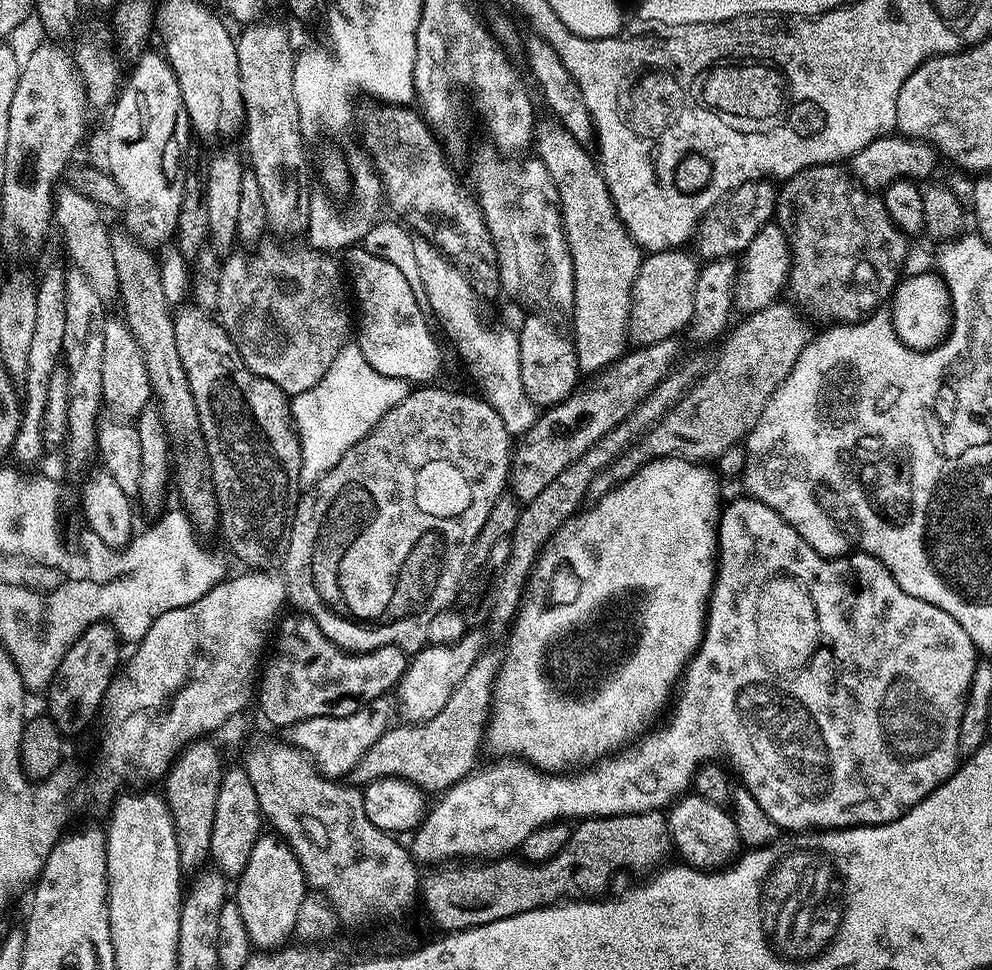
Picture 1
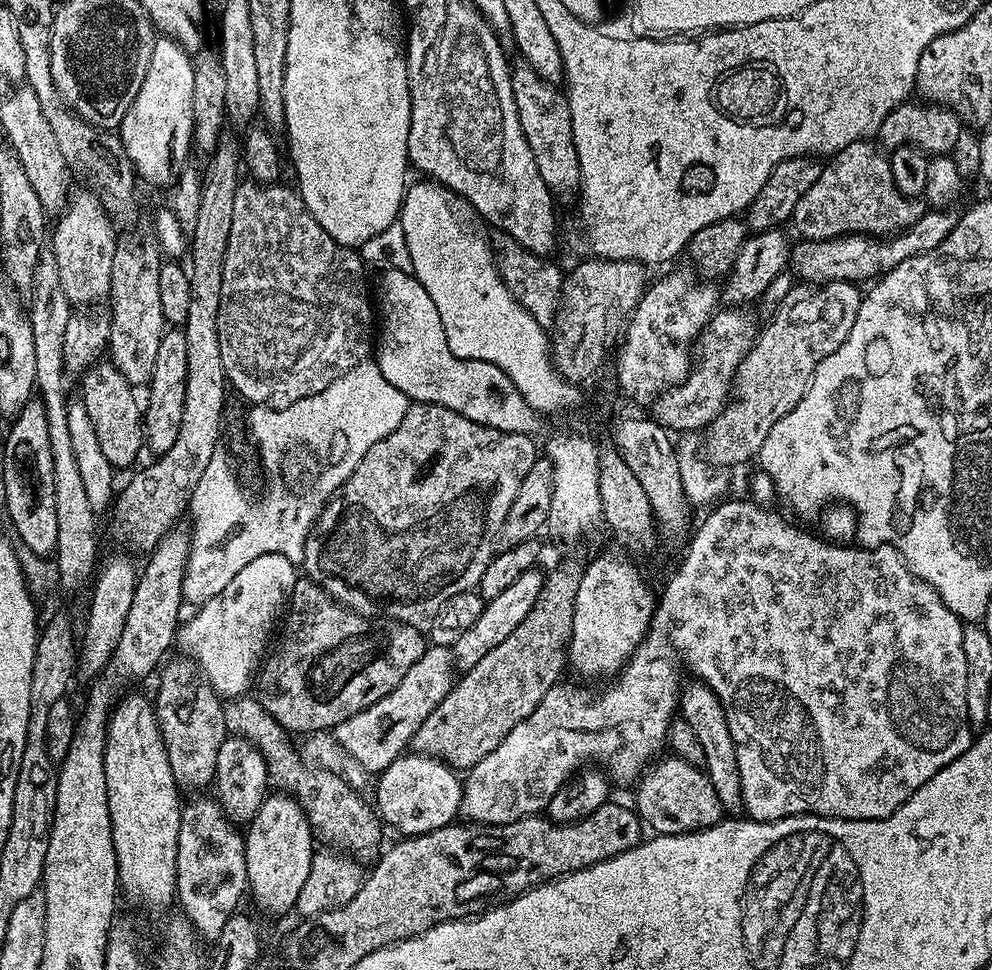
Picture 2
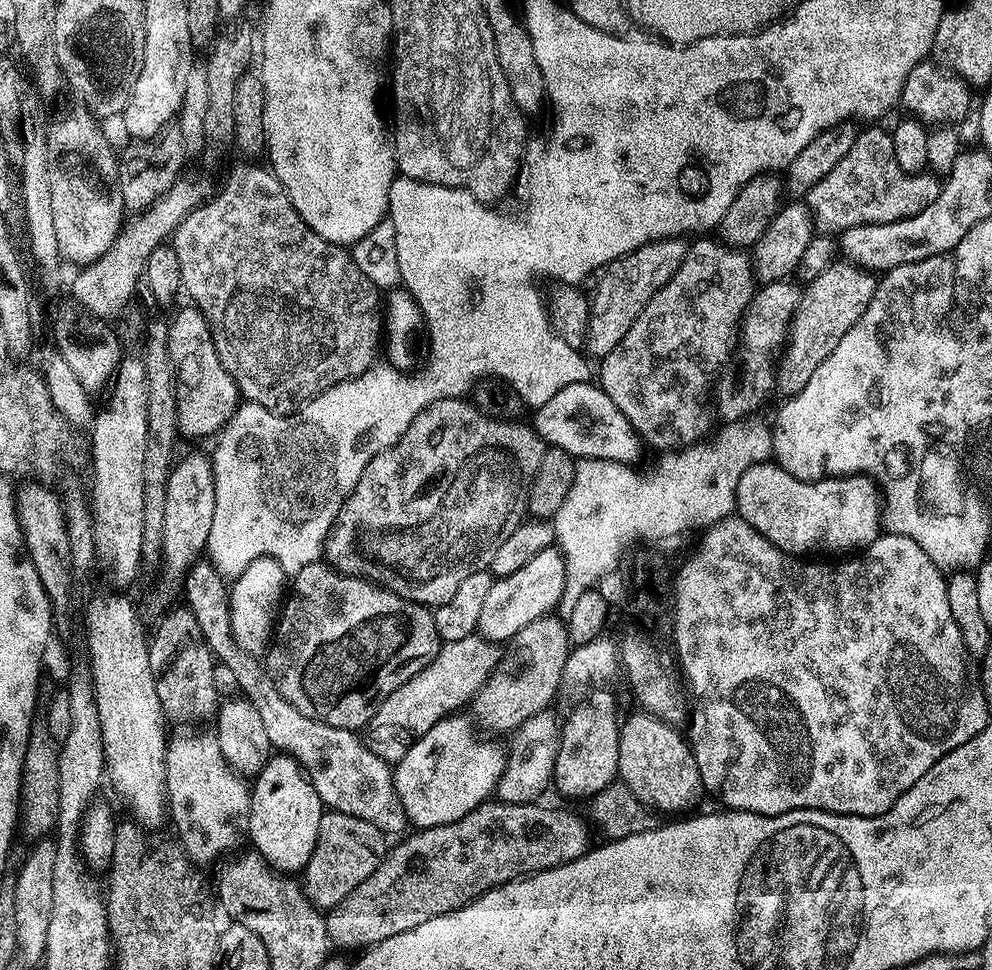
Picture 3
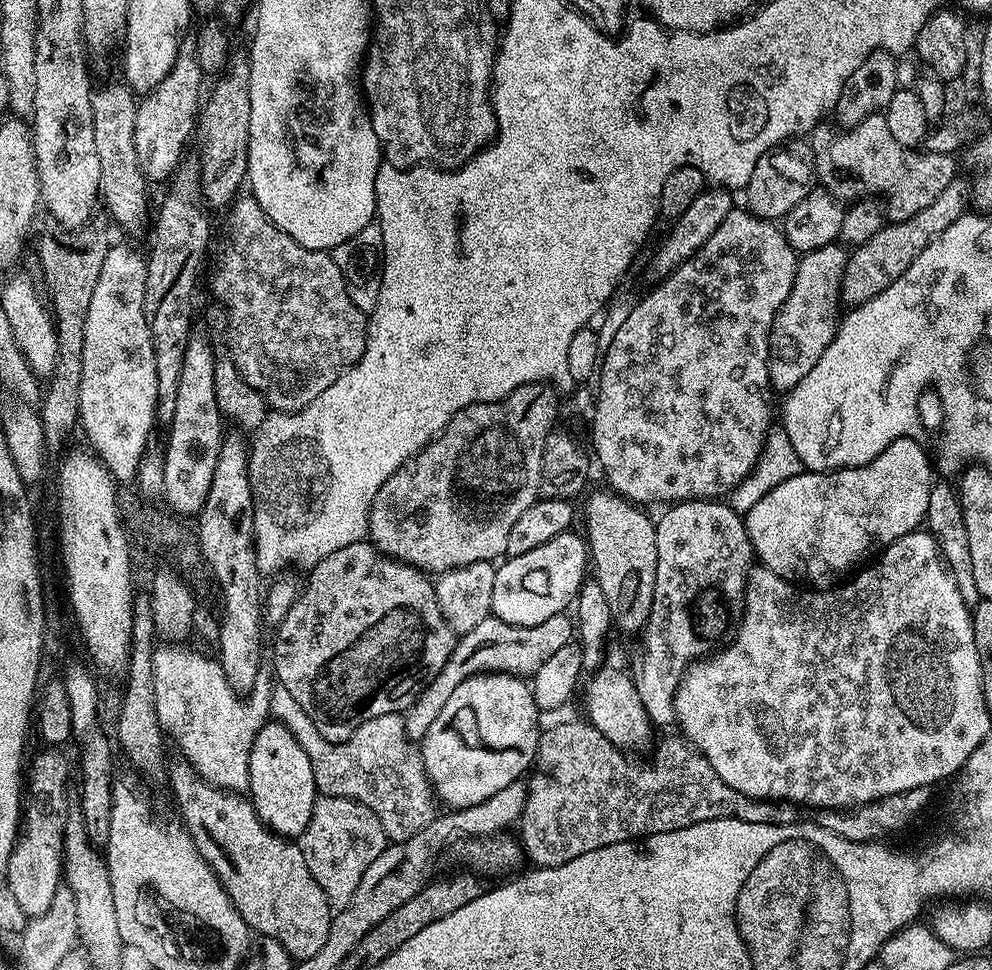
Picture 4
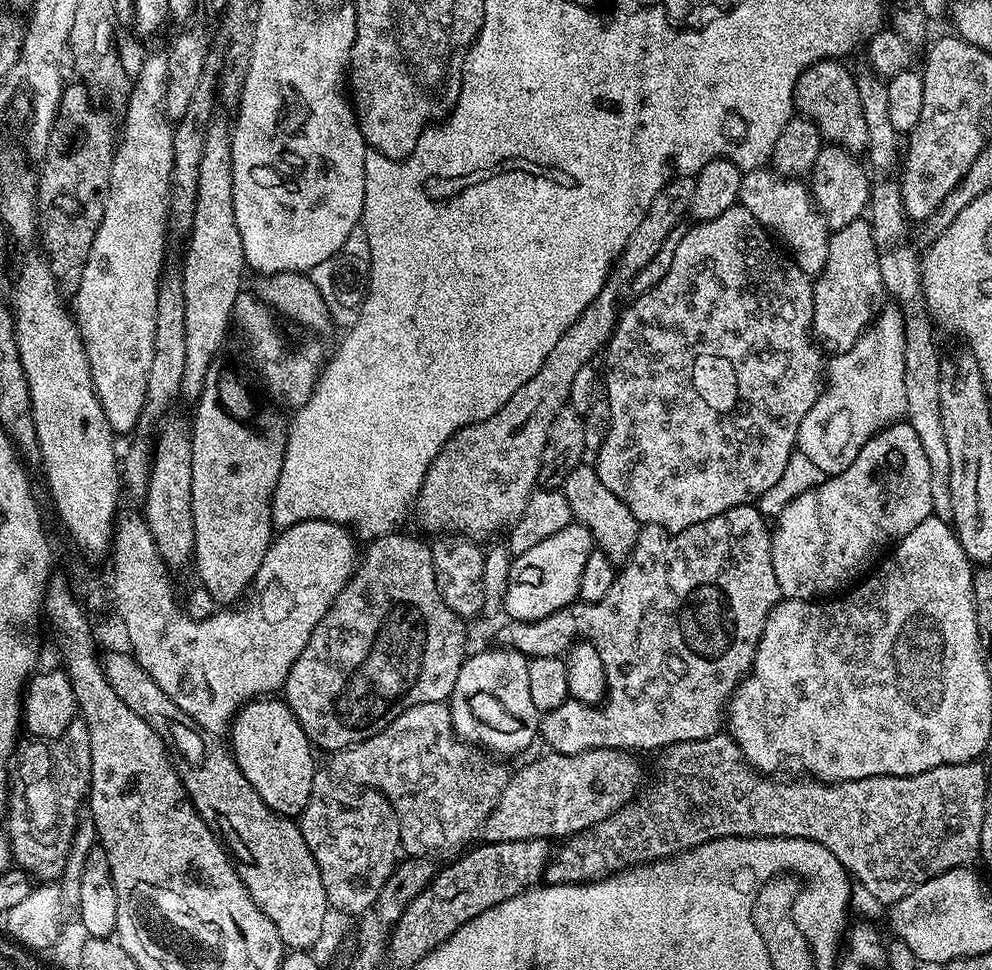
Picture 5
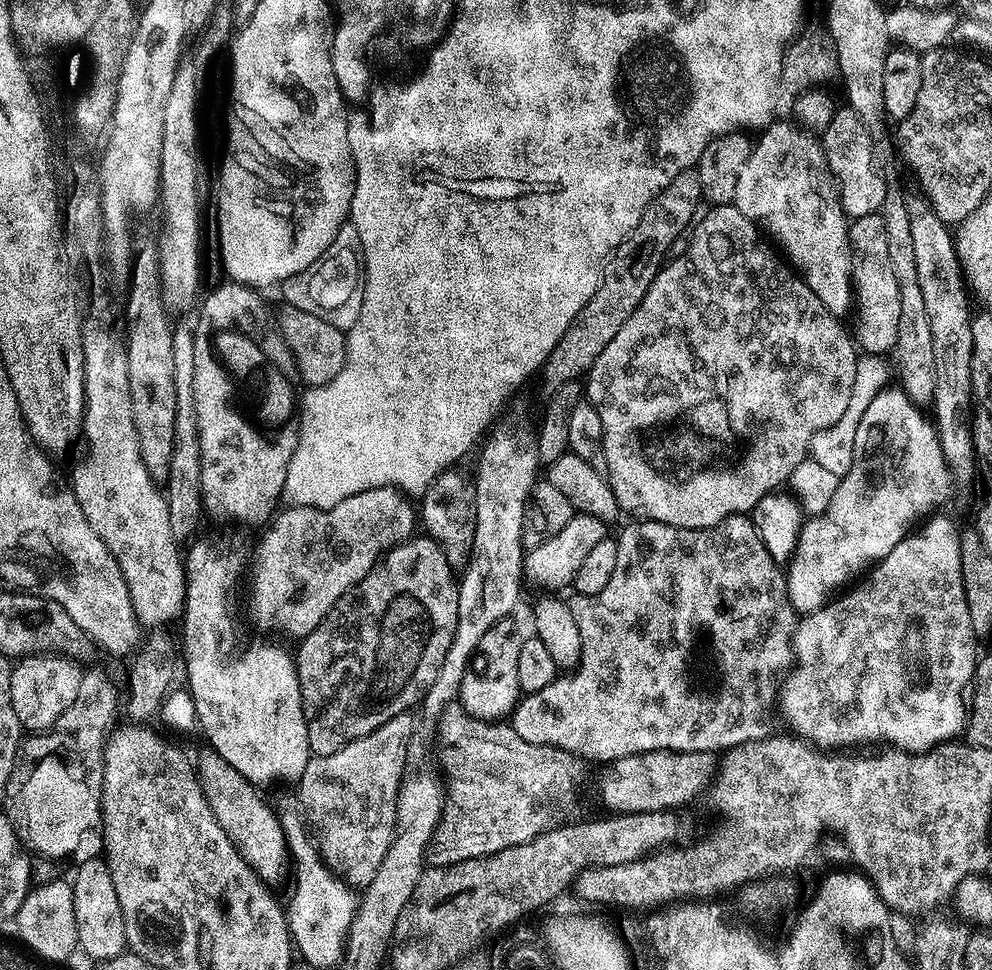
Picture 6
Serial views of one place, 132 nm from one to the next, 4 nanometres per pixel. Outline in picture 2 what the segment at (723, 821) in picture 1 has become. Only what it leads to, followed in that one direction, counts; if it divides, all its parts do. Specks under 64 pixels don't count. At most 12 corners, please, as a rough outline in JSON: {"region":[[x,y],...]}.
{"region":[[673,754],[641,775],[634,807],[661,836],[722,819],[707,772]]}

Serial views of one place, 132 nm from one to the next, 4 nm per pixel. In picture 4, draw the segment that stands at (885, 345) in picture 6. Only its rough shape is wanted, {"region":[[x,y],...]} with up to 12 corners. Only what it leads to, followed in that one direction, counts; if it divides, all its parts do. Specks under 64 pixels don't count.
{"region":[[849,253],[799,257],[768,335],[768,383],[791,390],[826,354]]}

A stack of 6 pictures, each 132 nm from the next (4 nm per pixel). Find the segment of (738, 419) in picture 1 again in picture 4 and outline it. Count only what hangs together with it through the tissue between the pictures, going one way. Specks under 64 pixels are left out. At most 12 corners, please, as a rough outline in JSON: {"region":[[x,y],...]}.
{"region":[[957,178],[914,218],[851,249],[840,287],[855,306],[882,294],[969,208]]}

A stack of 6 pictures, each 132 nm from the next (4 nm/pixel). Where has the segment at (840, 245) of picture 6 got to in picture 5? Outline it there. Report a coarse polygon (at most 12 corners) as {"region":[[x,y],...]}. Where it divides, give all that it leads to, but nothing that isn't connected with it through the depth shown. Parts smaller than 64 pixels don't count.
{"region":[[767,167],[743,173],[750,210],[809,278],[830,229],[807,183]]}

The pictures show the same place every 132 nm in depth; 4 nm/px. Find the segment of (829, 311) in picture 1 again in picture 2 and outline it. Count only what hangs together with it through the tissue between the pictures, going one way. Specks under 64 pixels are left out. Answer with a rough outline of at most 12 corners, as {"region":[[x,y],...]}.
{"region":[[866,139],[823,165],[790,220],[806,240],[888,238],[923,199]]}

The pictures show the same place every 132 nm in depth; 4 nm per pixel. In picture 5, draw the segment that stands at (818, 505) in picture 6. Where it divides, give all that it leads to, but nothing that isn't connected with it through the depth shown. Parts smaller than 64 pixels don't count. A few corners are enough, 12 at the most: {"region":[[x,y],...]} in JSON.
{"region":[[885,307],[798,426],[766,518],[905,419],[905,314]]}

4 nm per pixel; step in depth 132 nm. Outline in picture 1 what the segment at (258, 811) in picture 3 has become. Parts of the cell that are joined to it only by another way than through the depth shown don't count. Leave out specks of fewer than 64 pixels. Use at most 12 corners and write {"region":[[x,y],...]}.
{"region":[[275,831],[254,842],[234,884],[253,949],[296,931],[306,894],[294,850]]}

